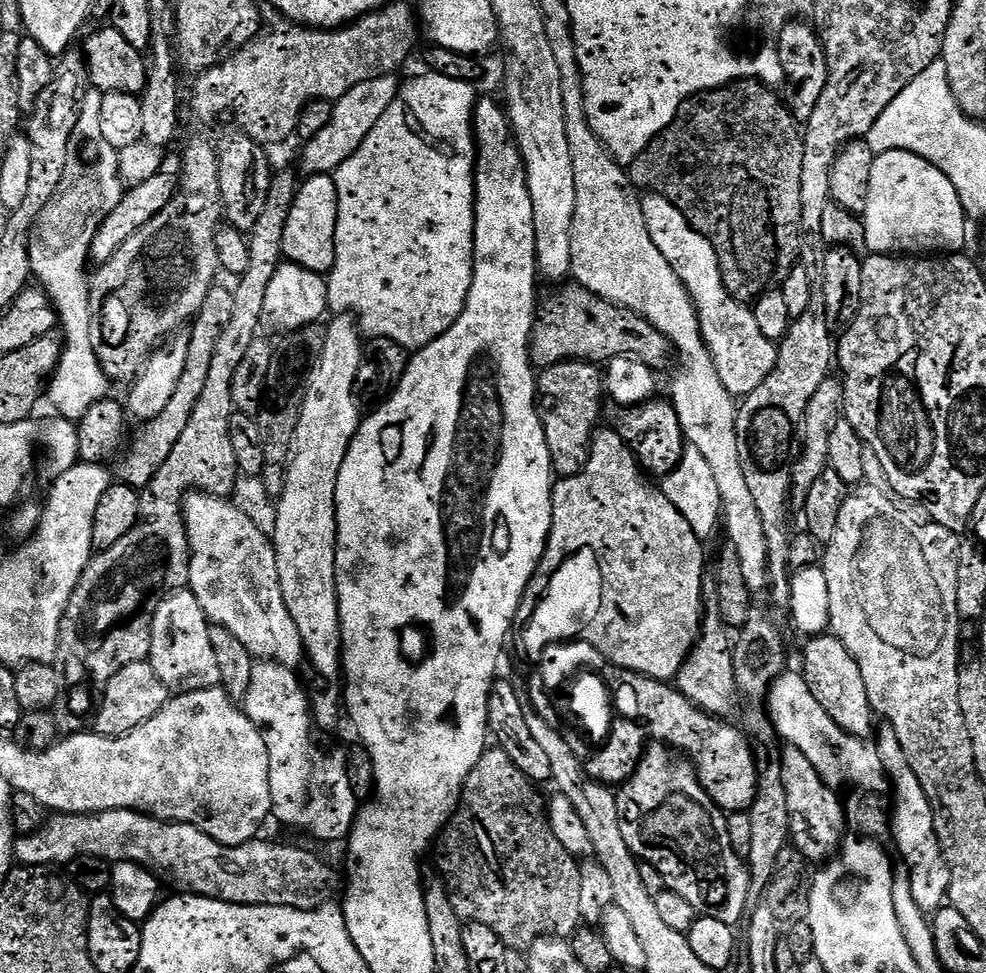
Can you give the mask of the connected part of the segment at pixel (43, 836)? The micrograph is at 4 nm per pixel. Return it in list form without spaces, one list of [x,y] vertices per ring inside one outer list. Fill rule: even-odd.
[[[119,808],[109,812],[97,812],[91,816],[78,814],[53,815],[29,836],[20,836],[14,844],[14,856],[24,866],[48,866],[60,864],[66,866],[79,856],[97,856],[109,862],[122,864],[140,864],[155,872],[161,881],[169,880],[177,884],[177,889],[188,894],[209,896],[231,904],[264,904],[268,908],[301,908],[307,912],[311,908],[321,907],[332,892],[332,868],[323,864],[312,852],[304,848],[283,848],[280,844],[271,844],[265,838],[257,838],[239,844],[226,846],[210,834],[198,830],[189,824],[173,824],[171,820],[157,820],[142,812],[132,812],[128,808]]]

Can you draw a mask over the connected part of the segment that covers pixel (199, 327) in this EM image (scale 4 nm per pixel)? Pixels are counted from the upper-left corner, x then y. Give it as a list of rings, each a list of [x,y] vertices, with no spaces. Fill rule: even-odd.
[[[212,287],[202,301],[198,314],[190,322],[190,346],[186,350],[186,370],[182,370],[182,378],[178,378],[178,387],[174,389],[170,402],[163,408],[162,414],[158,414],[153,420],[147,421],[144,428],[136,436],[128,457],[120,464],[119,483],[129,484],[131,488],[142,490],[158,474],[158,466],[170,458],[170,450],[174,450],[174,442],[186,430],[190,422],[190,414],[194,414],[194,402],[202,395],[202,389],[206,386],[206,378],[210,374],[210,362],[214,358],[214,350],[218,347],[218,338],[222,338],[222,330],[230,323],[230,314],[234,310],[234,294],[232,288]]]

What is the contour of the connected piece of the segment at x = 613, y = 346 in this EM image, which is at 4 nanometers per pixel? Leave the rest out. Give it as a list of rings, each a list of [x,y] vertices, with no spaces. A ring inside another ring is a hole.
[[[575,282],[557,288],[560,289],[545,304],[543,301],[537,307],[536,319],[532,322],[528,353],[537,369],[565,364],[568,360],[587,360],[589,364],[600,366],[619,356],[634,358],[653,370],[661,370],[673,363],[674,349],[670,341],[637,312],[598,298]]]

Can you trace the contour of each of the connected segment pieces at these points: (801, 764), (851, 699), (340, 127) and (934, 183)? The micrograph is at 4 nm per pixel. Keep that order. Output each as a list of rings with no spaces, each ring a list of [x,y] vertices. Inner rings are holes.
[[[788,746],[784,757],[778,760],[782,774],[782,786],[786,790],[786,806],[790,814],[791,843],[809,862],[827,862],[840,851],[846,833],[846,808],[838,797],[837,789],[831,788],[814,770],[810,758],[802,750]]]
[[[831,634],[813,636],[805,644],[808,645],[804,648],[802,675],[806,686],[810,686],[810,694],[818,698],[822,710],[826,710],[826,714],[830,714],[830,718],[834,718],[834,722],[846,730],[846,734],[871,737],[874,713],[866,694],[866,682],[862,682],[862,670],[858,670],[858,662],[854,662],[850,650],[846,650],[840,639]]]
[[[390,75],[379,76],[370,82],[358,82],[354,90],[350,90],[341,100],[332,104],[330,122],[326,122],[326,127],[303,145],[304,153],[300,156],[299,171],[304,171],[305,177],[335,173],[342,166],[342,162],[346,162],[346,158],[350,158],[350,154],[354,154],[354,150],[358,150],[358,146],[366,142],[366,134],[370,134],[370,130],[378,126],[378,118],[386,114],[390,102],[400,91],[401,81],[396,79],[395,75]]]
[[[906,150],[877,155],[862,219],[866,246],[872,254],[956,254],[963,249],[970,227],[954,182],[938,166]]]

